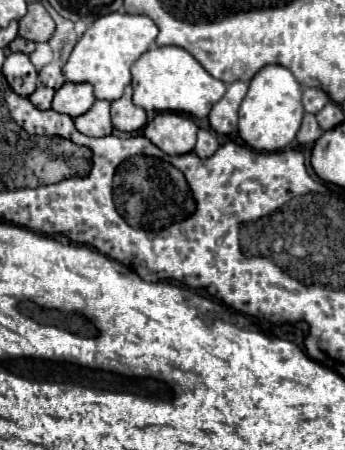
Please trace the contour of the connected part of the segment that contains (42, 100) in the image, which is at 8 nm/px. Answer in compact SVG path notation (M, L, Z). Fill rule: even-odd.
M38 86L36 92L30 96L30 102L32 102L38 110L50 110L52 98L54 98L54 90L52 90L52 88L48 88L48 86Z

